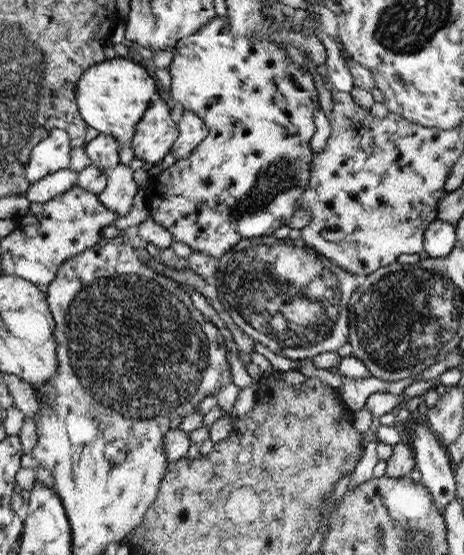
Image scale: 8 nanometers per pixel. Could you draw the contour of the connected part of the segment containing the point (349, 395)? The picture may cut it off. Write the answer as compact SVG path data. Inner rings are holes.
M415 374L398 381L387 381L376 376L366 378L348 378L342 376L343 385L339 390L340 395L344 398L344 404L354 413L364 408L368 397L377 391L390 392L394 395L403 394L404 389L410 385L416 378Z

